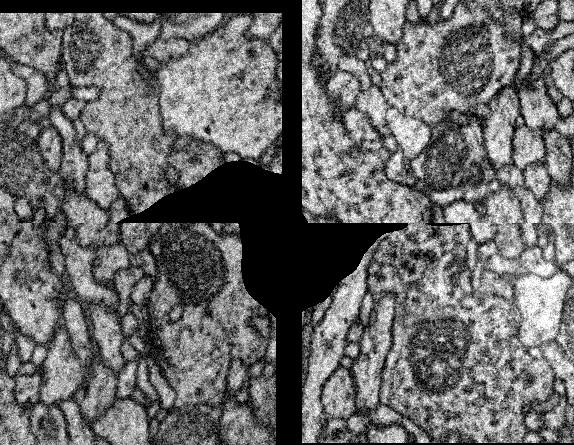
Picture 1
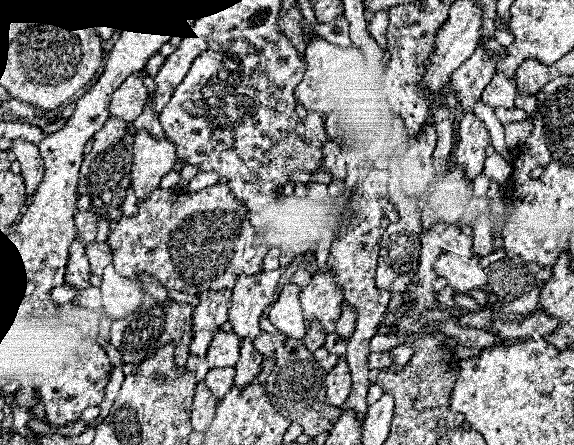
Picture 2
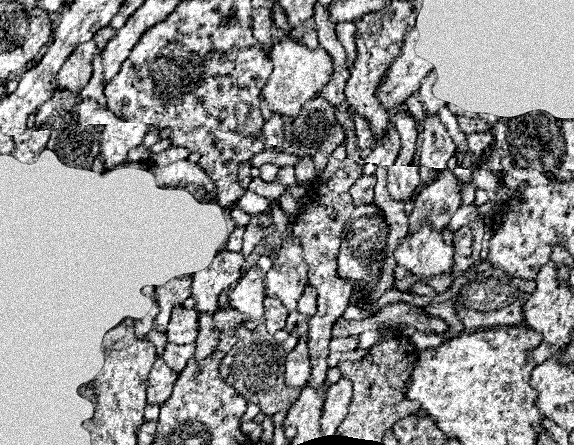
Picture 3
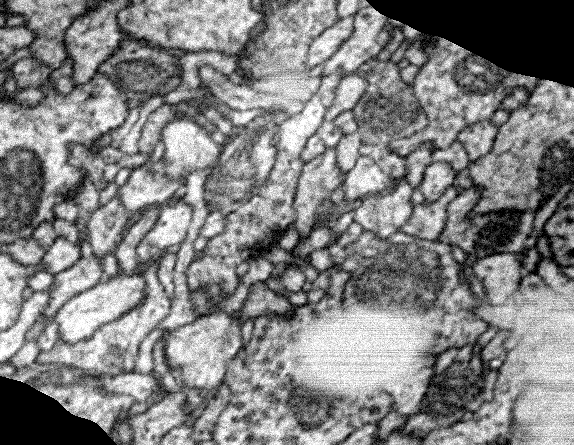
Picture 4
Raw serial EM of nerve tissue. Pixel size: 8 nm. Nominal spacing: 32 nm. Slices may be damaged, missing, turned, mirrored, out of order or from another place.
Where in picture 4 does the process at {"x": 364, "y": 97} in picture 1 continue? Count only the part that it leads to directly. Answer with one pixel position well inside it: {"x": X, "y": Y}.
{"x": 502, "y": 318}

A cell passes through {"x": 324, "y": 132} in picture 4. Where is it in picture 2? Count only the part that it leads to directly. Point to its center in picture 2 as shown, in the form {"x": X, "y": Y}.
{"x": 336, "y": 345}

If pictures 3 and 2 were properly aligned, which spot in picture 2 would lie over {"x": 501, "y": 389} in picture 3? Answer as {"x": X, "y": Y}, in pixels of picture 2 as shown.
{"x": 544, "y": 398}

